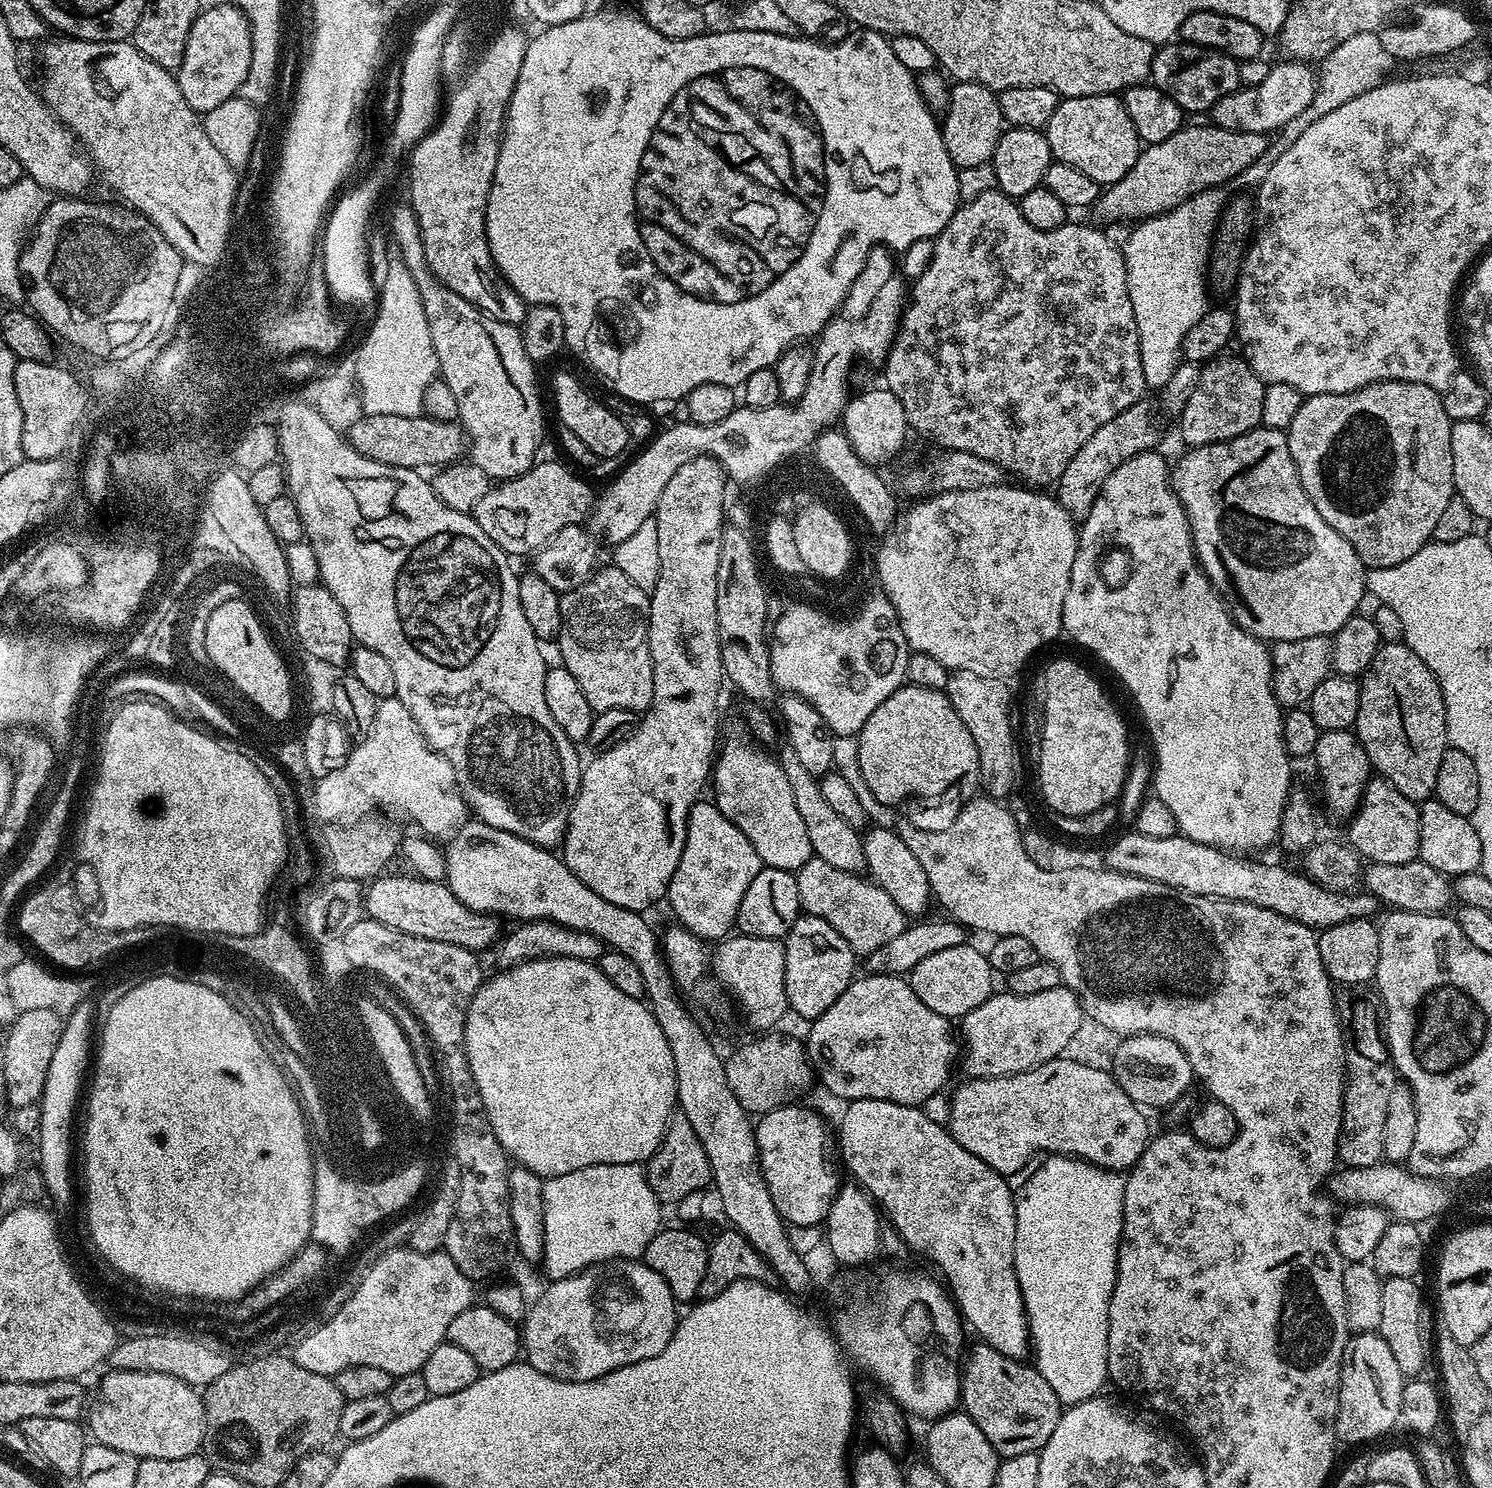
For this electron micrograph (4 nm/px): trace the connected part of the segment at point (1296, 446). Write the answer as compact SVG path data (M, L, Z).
M1379 380L1377 384L1368 384L1346 394L1318 394L1305 396L1302 406L1298 406L1298 414L1294 414L1294 422L1286 430L1290 458L1298 470L1298 478L1302 482L1302 490L1314 502L1314 510L1354 546L1358 558L1368 568L1389 568L1398 566L1398 562L1406 562L1406 558L1414 558L1418 550L1422 550L1432 540L1434 525L1444 511L1445 506L1452 501L1456 491L1454 482L1454 454L1450 450L1450 434L1453 420L1446 414L1446 406L1441 393L1434 391L1430 386L1422 386L1418 382L1402 382L1401 380Z

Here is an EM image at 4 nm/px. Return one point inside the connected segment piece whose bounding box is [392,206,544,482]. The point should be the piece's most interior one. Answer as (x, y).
(482, 360)

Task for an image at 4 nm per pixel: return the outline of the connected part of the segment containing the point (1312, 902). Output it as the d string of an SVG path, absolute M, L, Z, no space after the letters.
M1139 834L1124 836L1108 852L1107 867L1114 872L1124 872L1127 876L1141 876L1177 892L1188 892L1192 896L1212 896L1216 900L1237 900L1254 906L1262 906L1266 910L1274 910L1291 920L1302 922L1308 928L1323 930L1334 926L1338 922L1347 920L1362 920L1375 917L1378 901L1367 890L1353 890L1351 892L1335 892L1322 887L1301 871L1294 872L1290 868L1283 868L1280 864L1263 864L1256 858L1241 858L1221 848L1214 848L1211 844L1199 844L1189 840L1183 834L1170 838L1146 838Z

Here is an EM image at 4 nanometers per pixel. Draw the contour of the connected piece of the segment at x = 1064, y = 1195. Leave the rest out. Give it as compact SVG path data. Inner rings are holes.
M1049 1155L1033 1170L1024 1184L1024 1189L1018 1192L1016 1201L1016 1237L1014 1238L1014 1266L1020 1293L1024 1299L1024 1312L1028 1316L1028 1338L1030 1352L1034 1359L1034 1367L1050 1382L1050 1390L1058 1394L1061 1405L1071 1406L1099 1397L1103 1384L1109 1383L1108 1378L1108 1311L1110 1310L1110 1298L1116 1285L1116 1254L1120 1244L1120 1230L1122 1222L1122 1198L1124 1197L1125 1177L1119 1172L1110 1172L1107 1168L1099 1168L1096 1164L1090 1164L1086 1160L1078 1160L1075 1156Z

